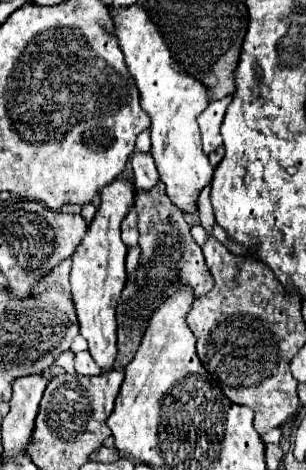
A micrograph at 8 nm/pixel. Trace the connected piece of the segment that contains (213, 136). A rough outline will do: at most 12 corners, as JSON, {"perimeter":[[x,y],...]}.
{"perimeter":[[230,95],[210,103],[198,117],[204,153],[222,145],[220,125]]}

